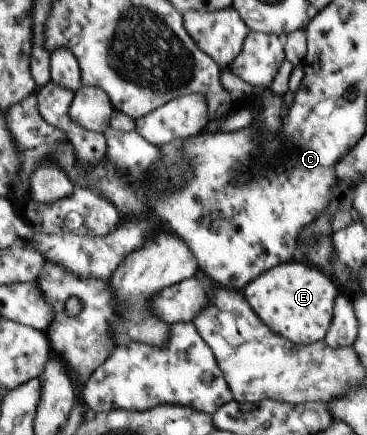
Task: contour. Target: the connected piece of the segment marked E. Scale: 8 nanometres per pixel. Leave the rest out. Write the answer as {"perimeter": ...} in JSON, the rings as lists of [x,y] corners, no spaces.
{"perimeter":[[[295,258],[259,274],[241,292],[260,322],[292,344],[306,346],[322,341],[332,320],[338,288],[332,277],[308,262]]]}

